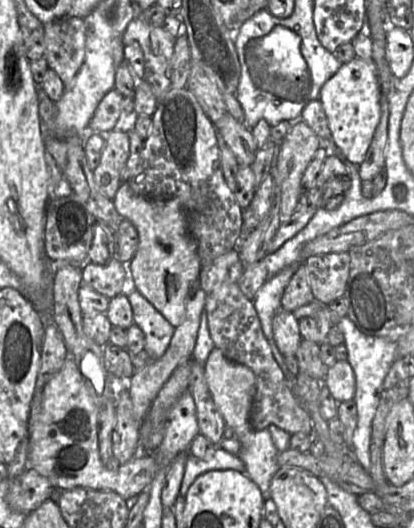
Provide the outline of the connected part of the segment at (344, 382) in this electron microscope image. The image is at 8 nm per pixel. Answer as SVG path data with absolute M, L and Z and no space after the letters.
M348 360L336 361L329 367L322 383L328 387L338 403L353 400L355 397L356 379Z

